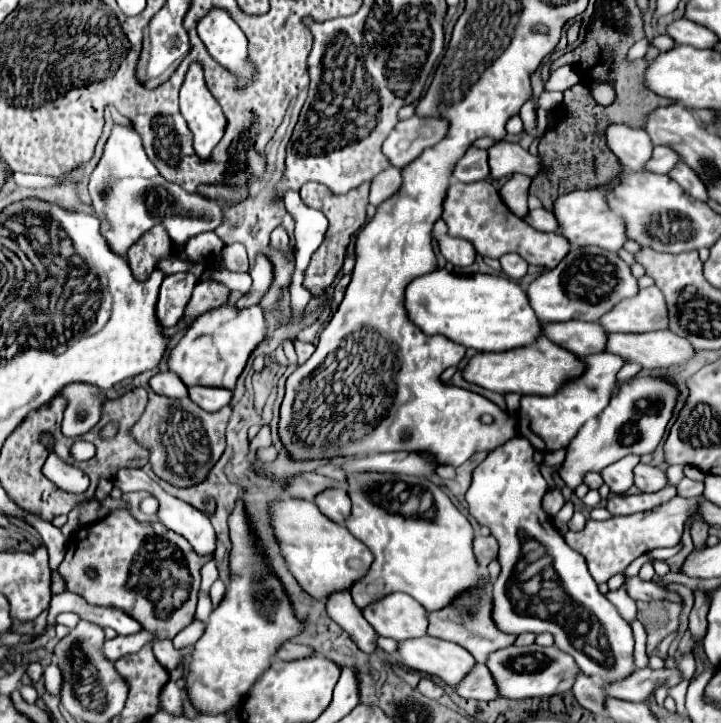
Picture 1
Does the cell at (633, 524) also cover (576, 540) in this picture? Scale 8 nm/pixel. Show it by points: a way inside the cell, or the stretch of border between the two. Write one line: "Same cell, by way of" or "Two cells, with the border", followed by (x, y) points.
Same cell, by way of (604, 540)

